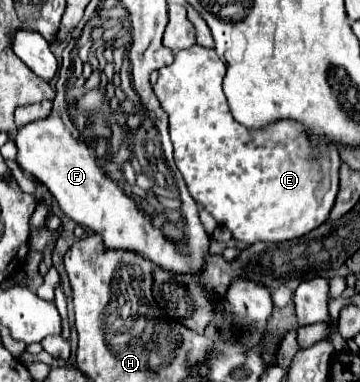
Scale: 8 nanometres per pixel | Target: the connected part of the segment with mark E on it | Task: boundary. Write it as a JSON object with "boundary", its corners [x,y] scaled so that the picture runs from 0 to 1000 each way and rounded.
{"boundary":[[[536,118],[525,128],[508,128],[497,139],[486,139],[486,160],[469,170],[469,175],[453,175],[442,186],[442,207],[436,217],[425,223],[425,238],[447,270],[447,280],[458,285],[458,296],[469,301],[469,353],[475,353],[475,369],[481,369],[481,390],[486,390],[486,427],[492,427],[492,442],[503,448],[514,479],[519,479],[519,495],[531,505],[531,516],[564,542],[575,547],[614,594],[631,594],[647,620],[681,641],[697,641],[697,636],[719,636],[719,631],[736,631],[736,636],[786,636],[786,631],[808,631],[808,626],[825,626],[825,620],[842,620],[853,615],[858,605],[869,605],[875,594],[886,594],[892,584],[903,584],[925,531],[931,531],[931,510],[936,510],[936,495],[942,495],[942,432],[947,432],[947,416],[942,416],[942,395],[931,385],[897,385],[897,390],[875,390],[864,385],[842,332],[831,322],[814,322],[814,317],[781,317],[781,322],[764,322],[764,327],[747,327],[747,332],[731,332],[731,338],[686,338],[675,327],[664,327],[642,291],[636,291],[636,275],[631,275],[631,259],[625,259],[625,243],[614,233],[614,212],[625,202],[625,165],[603,149],[597,128],[569,128],[569,123],[553,123],[553,118]]]}

